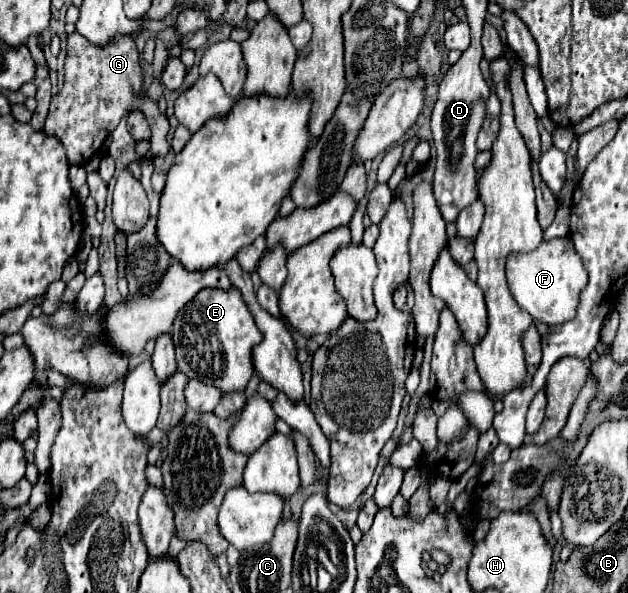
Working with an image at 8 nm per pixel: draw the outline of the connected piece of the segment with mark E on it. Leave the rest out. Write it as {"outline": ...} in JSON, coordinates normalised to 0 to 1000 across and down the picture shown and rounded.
{"outline":[[[326,486],[307,506],[301,506],[275,543],[275,580],[282,597],[282,617],[298,637],[339,648],[355,661],[387,661],[390,648],[403,634],[400,590],[419,573],[419,563],[403,543],[393,513],[377,486]]]}

